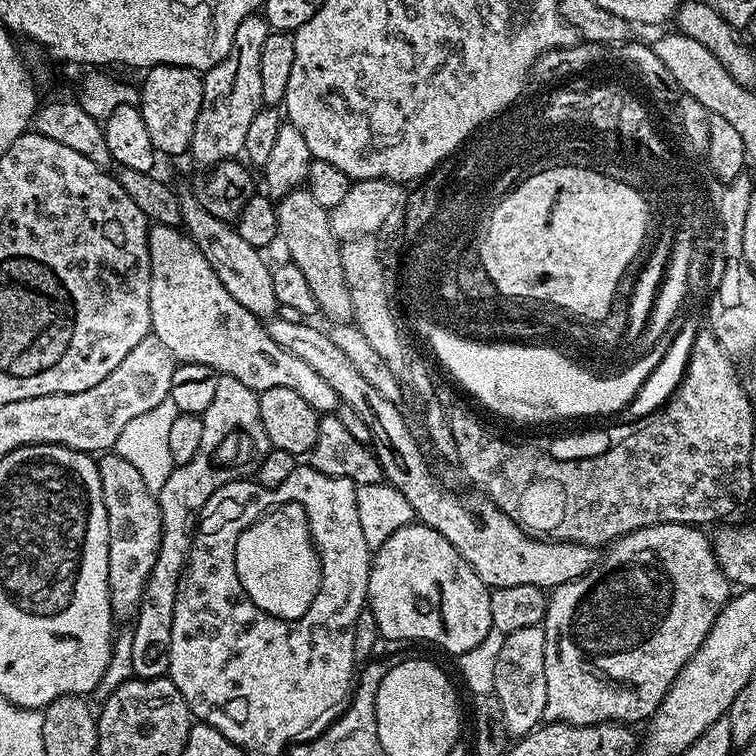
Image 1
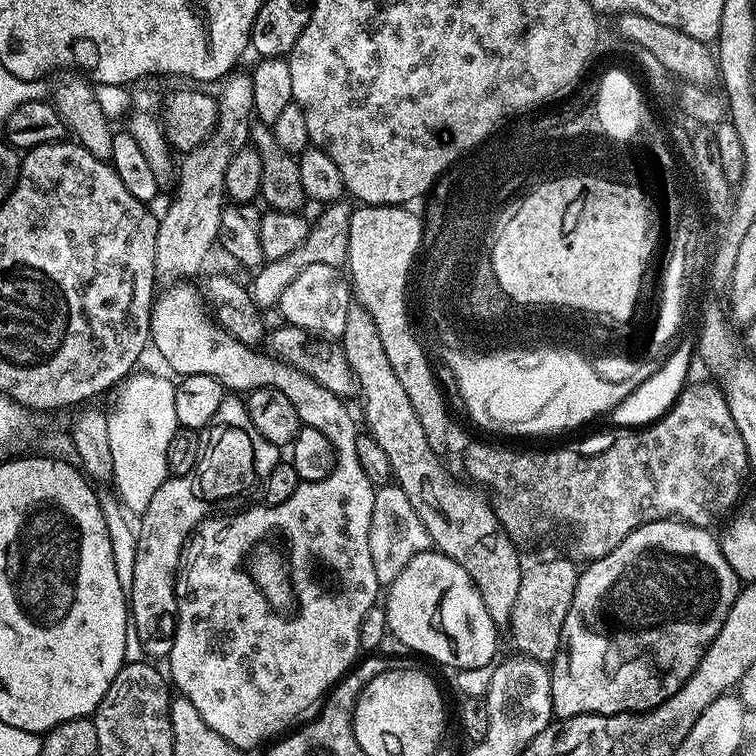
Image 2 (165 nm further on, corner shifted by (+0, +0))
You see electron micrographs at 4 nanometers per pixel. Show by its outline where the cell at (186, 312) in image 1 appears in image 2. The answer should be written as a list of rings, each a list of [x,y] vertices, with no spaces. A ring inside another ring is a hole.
[[[181,282],[181,283],[176,283],[176,284],[175,284],[175,285],[173,285],[173,286],[172,286],[172,287],[167,287],[167,288],[166,288],[166,289],[165,289],[165,290],[164,290],[164,291],[163,291],[163,292],[162,292],[162,294],[163,294],[163,295],[162,295],[162,296],[161,296],[161,297],[160,297],[160,295],[159,295],[159,296],[158,296],[158,297],[157,297],[157,298],[156,298],[156,299],[155,299],[155,302],[154,302],[154,303],[153,303],[153,306],[152,306],[152,330],[151,330],[151,333],[150,333],[150,344],[151,344],[151,347],[152,347],[152,348],[153,348],[153,349],[154,349],[154,348],[155,348],[155,347],[156,347],[156,352],[157,352],[157,354],[158,354],[158,355],[160,355],[160,356],[161,356],[161,358],[162,358],[162,359],[164,359],[164,360],[165,360],[165,362],[166,362],[166,363],[168,363],[168,364],[169,364],[169,366],[170,366],[170,367],[172,367],[172,368],[173,368],[173,370],[174,370],[174,371],[176,371],[176,372],[177,372],[177,374],[178,374],[178,375],[177,375],[177,377],[180,377],[180,378],[183,378],[183,377],[185,377],[185,376],[193,376],[193,375],[194,375],[194,374],[206,374],[206,375],[207,375],[207,376],[213,376],[213,378],[214,378],[214,379],[216,379],[216,381],[217,381],[217,382],[218,382],[218,383],[219,383],[219,384],[222,384],[222,385],[224,385],[224,387],[225,387],[225,389],[228,389],[228,390],[231,390],[231,391],[232,391],[232,392],[233,392],[233,393],[236,393],[236,394],[244,394],[244,393],[247,393],[247,392],[248,392],[248,391],[249,391],[249,390],[251,390],[251,389],[254,389],[254,388],[277,388],[277,389],[278,389],[278,390],[282,390],[282,394],[286,394],[286,398],[290,398],[290,403],[291,403],[291,404],[293,404],[293,405],[294,405],[294,410],[296,410],[296,411],[297,411],[297,412],[298,412],[298,418],[299,418],[299,419],[300,419],[300,422],[301,422],[301,425],[303,425],[303,427],[306,427],[306,428],[313,428],[313,429],[314,429],[314,430],[318,430],[318,431],[319,431],[319,432],[320,432],[320,433],[322,433],[322,434],[323,434],[323,435],[324,435],[324,437],[326,437],[326,439],[328,439],[328,445],[330,445],[330,446],[331,446],[331,448],[332,448],[332,454],[333,454],[333,457],[334,457],[334,463],[333,463],[333,466],[332,466],[332,472],[331,472],[331,473],[330,473],[330,474],[329,474],[329,476],[327,476],[327,477],[326,477],[326,478],[322,478],[322,479],[321,479],[321,480],[319,480],[319,481],[318,481],[318,482],[310,482],[310,483],[309,483],[309,484],[305,484],[305,483],[303,483],[303,482],[301,482],[301,483],[300,483],[300,485],[299,485],[299,486],[298,486],[298,490],[294,490],[294,494],[290,494],[290,498],[286,498],[286,502],[282,502],[282,503],[281,503],[281,504],[273,504],[273,505],[271,505],[271,506],[259,506],[259,507],[260,507],[260,508],[252,508],[252,507],[249,507],[249,508],[248,508],[248,509],[247,509],[247,511],[244,511],[244,510],[240,510],[240,511],[237,511],[237,512],[236,512],[236,513],[235,513],[235,515],[233,515],[233,516],[232,516],[232,517],[231,517],[231,519],[229,519],[229,520],[232,520],[232,519],[233,519],[233,520],[232,520],[232,521],[230,521],[230,522],[229,522],[229,524],[223,524],[223,522],[222,522],[222,521],[220,521],[220,520],[223,520],[223,519],[220,519],[220,518],[209,518],[209,519],[207,519],[207,520],[205,520],[205,521],[204,521],[204,523],[203,523],[203,524],[201,524],[201,525],[200,525],[200,527],[199,527],[199,529],[198,529],[198,530],[197,530],[197,531],[195,531],[195,532],[193,532],[193,533],[192,533],[192,535],[191,535],[191,536],[189,536],[189,537],[188,537],[188,542],[187,542],[187,544],[185,544],[185,545],[184,545],[184,553],[182,553],[182,554],[181,554],[181,555],[180,555],[180,566],[179,566],[179,568],[177,568],[177,570],[176,570],[176,601],[177,601],[177,602],[178,602],[178,614],[177,614],[177,615],[176,615],[176,633],[175,633],[175,634],[174,634],[174,646],[173,646],[173,647],[172,647],[172,649],[171,649],[171,650],[170,650],[170,654],[169,654],[169,655],[168,655],[168,656],[167,656],[167,657],[166,657],[166,664],[168,664],[168,668],[169,668],[169,669],[168,669],[168,668],[167,668],[167,671],[168,671],[168,672],[169,672],[169,673],[170,673],[170,680],[171,680],[171,683],[172,683],[172,684],[173,684],[173,685],[174,685],[174,688],[175,688],[175,691],[176,691],[176,692],[177,692],[177,693],[179,693],[179,695],[181,695],[181,696],[185,696],[185,697],[186,697],[186,698],[190,698],[190,703],[192,703],[192,704],[193,704],[193,706],[194,706],[194,710],[198,710],[198,714],[202,714],[202,722],[206,722],[206,726],[210,726],[210,730],[215,730],[215,731],[216,731],[216,732],[217,732],[217,734],[222,734],[222,738],[226,738],[226,742],[230,742],[230,743],[231,743],[231,744],[233,744],[233,745],[234,745],[234,746],[238,746],[238,747],[239,747],[239,748],[243,748],[243,749],[245,749],[245,750],[251,750],[251,748],[256,748],[256,747],[258,747],[258,746],[259,746],[259,744],[260,744],[260,743],[262,743],[262,744],[261,744],[261,745],[263,745],[263,744],[264,744],[264,743],[265,743],[265,742],[268,742],[268,741],[271,741],[271,740],[272,740],[272,739],[273,739],[273,738],[276,738],[276,737],[279,737],[279,736],[280,736],[280,735],[281,735],[281,733],[283,733],[283,732],[284,732],[284,731],[285,731],[285,729],[287,729],[287,728],[288,728],[288,727],[289,727],[289,725],[288,725],[288,726],[287,726],[287,724],[288,724],[288,720],[292,720],[292,719],[294,719],[294,718],[295,718],[295,716],[296,716],[296,715],[298,715],[298,714],[299,714],[299,712],[304,712],[304,711],[306,711],[306,710],[307,710],[307,708],[308,708],[308,707],[310,707],[310,706],[311,706],[311,704],[312,704],[312,703],[314,703],[314,704],[313,704],[313,705],[315,705],[315,704],[316,704],[316,703],[317,703],[317,701],[319,701],[319,700],[320,700],[320,699],[321,699],[321,697],[323,697],[323,696],[324,696],[324,695],[325,695],[325,693],[327,693],[327,692],[328,692],[328,691],[329,691],[329,689],[331,689],[331,688],[332,688],[332,687],[333,687],[333,685],[335,685],[335,683],[336,683],[336,681],[337,681],[337,680],[340,680],[340,679],[342,679],[342,678],[343,678],[343,677],[344,677],[344,676],[346,676],[346,675],[348,675],[348,673],[349,673],[349,671],[350,671],[350,669],[351,669],[351,668],[352,668],[352,667],[353,667],[353,665],[355,665],[355,664],[356,664],[356,663],[357,663],[357,660],[358,660],[358,657],[359,657],[359,656],[360,656],[360,655],[361,655],[361,652],[362,652],[362,649],[361,649],[361,646],[360,646],[360,643],[359,643],[359,642],[358,642],[358,626],[359,626],[359,625],[360,625],[360,623],[361,623],[361,622],[362,622],[362,618],[366,618],[366,610],[370,610],[370,606],[371,606],[371,605],[372,605],[372,604],[374,604],[374,603],[377,603],[377,600],[378,600],[378,597],[376,597],[376,591],[381,591],[381,588],[382,588],[382,586],[381,586],[381,585],[380,585],[380,583],[379,583],[379,582],[378,582],[378,578],[377,578],[377,577],[376,577],[376,575],[375,575],[375,574],[374,574],[374,558],[370,558],[370,518],[371,518],[371,517],[372,517],[372,515],[373,515],[373,514],[374,514],[374,498],[375,498],[375,497],[376,497],[376,488],[375,488],[375,487],[374,487],[374,485],[372,485],[372,484],[371,484],[371,483],[370,483],[370,482],[369,482],[369,481],[368,481],[368,479],[367,479],[367,478],[366,478],[366,474],[362,474],[362,466],[358,466],[358,446],[357,446],[357,445],[356,445],[356,438],[357,438],[357,435],[358,435],[358,429],[356,429],[356,420],[355,420],[355,418],[354,418],[354,417],[352,417],[352,416],[351,416],[351,414],[350,414],[350,413],[348,413],[348,408],[347,408],[347,406],[346,406],[346,405],[344,405],[344,404],[347,404],[347,403],[345,403],[345,401],[344,401],[344,400],[343,400],[343,399],[341,399],[341,397],[339,397],[339,396],[335,396],[335,395],[334,395],[334,393],[332,393],[332,392],[331,392],[331,391],[330,391],[330,390],[326,390],[326,386],[322,386],[322,385],[321,385],[321,384],[319,384],[319,383],[318,383],[318,382],[314,382],[314,380],[313,380],[313,379],[312,379],[312,378],[310,378],[310,377],[309,377],[309,376],[306,376],[306,375],[304,375],[304,374],[302,374],[302,373],[301,373],[301,372],[299,372],[299,370],[297,370],[297,369],[296,369],[296,368],[289,368],[289,367],[288,367],[288,365],[286,365],[286,364],[282,364],[282,363],[280,363],[280,361],[279,361],[279,360],[277,360],[277,359],[275,359],[275,358],[271,358],[271,357],[270,357],[270,356],[269,356],[269,355],[266,355],[266,354],[263,354],[263,355],[264,355],[264,356],[262,356],[262,355],[261,355],[261,354],[260,354],[260,353],[258,353],[258,352],[256,352],[256,351],[258,351],[258,350],[255,350],[255,349],[254,349],[254,348],[253,348],[253,347],[250,347],[250,346],[249,346],[249,345],[246,345],[246,344],[243,344],[243,343],[242,343],[242,341],[241,341],[241,340],[235,340],[235,338],[234,338],[234,337],[232,337],[232,335],[230,335],[230,334],[229,334],[229,332],[227,332],[227,331],[225,331],[225,330],[224,330],[224,329],[222,329],[222,328],[220,328],[220,326],[219,326],[219,325],[218,325],[218,324],[217,324],[217,323],[216,323],[216,321],[215,321],[215,319],[213,319],[213,317],[212,317],[212,316],[211,316],[211,315],[209,315],[209,313],[208,313],[208,312],[207,312],[207,311],[206,311],[206,308],[205,308],[205,305],[204,305],[204,304],[203,304],[203,303],[202,303],[202,302],[201,302],[201,299],[200,299],[200,298],[199,298],[199,297],[198,297],[198,294],[197,294],[197,291],[196,291],[196,290],[195,290],[195,289],[194,289],[194,288],[193,288],[193,285],[192,285],[192,288],[191,288],[191,286],[190,286],[190,285],[192,285],[192,284],[191,284],[191,283],[188,283],[188,282]],[[271,532],[281,532],[281,534],[282,534],[282,535],[284,535],[284,540],[285,540],[285,542],[286,542],[286,543],[288,543],[288,552],[287,552],[287,551],[286,551],[286,563],[287,563],[287,565],[288,565],[288,567],[289,567],[289,569],[290,569],[290,575],[291,575],[291,578],[292,578],[292,586],[293,586],[293,589],[294,589],[294,600],[295,600],[295,603],[296,603],[296,604],[297,604],[297,605],[298,605],[298,604],[299,604],[299,603],[300,603],[300,613],[298,613],[298,614],[297,614],[297,616],[296,616],[296,617],[294,617],[294,618],[293,618],[293,620],[283,620],[283,618],[282,618],[282,617],[280,617],[280,616],[283,616],[283,615],[280,615],[280,614],[277,614],[277,613],[276,613],[276,612],[275,612],[275,611],[273,611],[273,609],[272,609],[272,608],[271,608],[271,607],[270,607],[270,605],[269,605],[269,602],[268,602],[268,599],[267,599],[267,598],[265,598],[265,597],[264,597],[264,595],[263,595],[263,594],[261,594],[261,592],[260,592],[260,591],[259,591],[259,590],[258,590],[258,586],[257,586],[257,585],[256,585],[256,583],[255,583],[255,582],[253,582],[253,580],[252,580],[252,579],[251,579],[251,578],[249,578],[249,577],[248,577],[248,576],[247,576],[247,575],[246,575],[246,557],[247,557],[247,556],[248,556],[248,555],[249,555],[249,553],[251,553],[251,552],[252,552],[252,551],[253,551],[253,549],[255,549],[255,548],[256,548],[256,547],[257,547],[257,545],[256,545],[256,546],[255,546],[255,544],[256,544],[256,543],[258,543],[258,542],[259,542],[259,540],[264,540],[264,539],[266,539],[266,538],[267,538],[267,536],[268,536],[268,535],[270,535],[270,534],[271,534]]]

